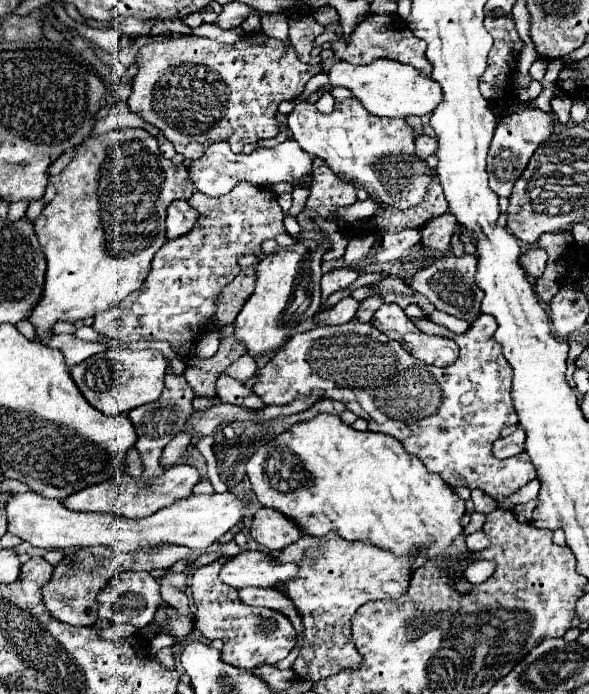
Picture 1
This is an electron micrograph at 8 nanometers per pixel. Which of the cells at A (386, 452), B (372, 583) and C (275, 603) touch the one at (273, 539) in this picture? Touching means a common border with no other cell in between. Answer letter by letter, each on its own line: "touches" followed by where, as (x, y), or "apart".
A: touches (285, 516)
B: touches (288, 544)
C: apart

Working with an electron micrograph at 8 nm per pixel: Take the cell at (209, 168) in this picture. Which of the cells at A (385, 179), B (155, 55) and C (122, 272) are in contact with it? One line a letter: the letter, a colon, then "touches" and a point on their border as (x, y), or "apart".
A: touches (302, 148)
B: touches (218, 142)
C: touches (190, 179)

